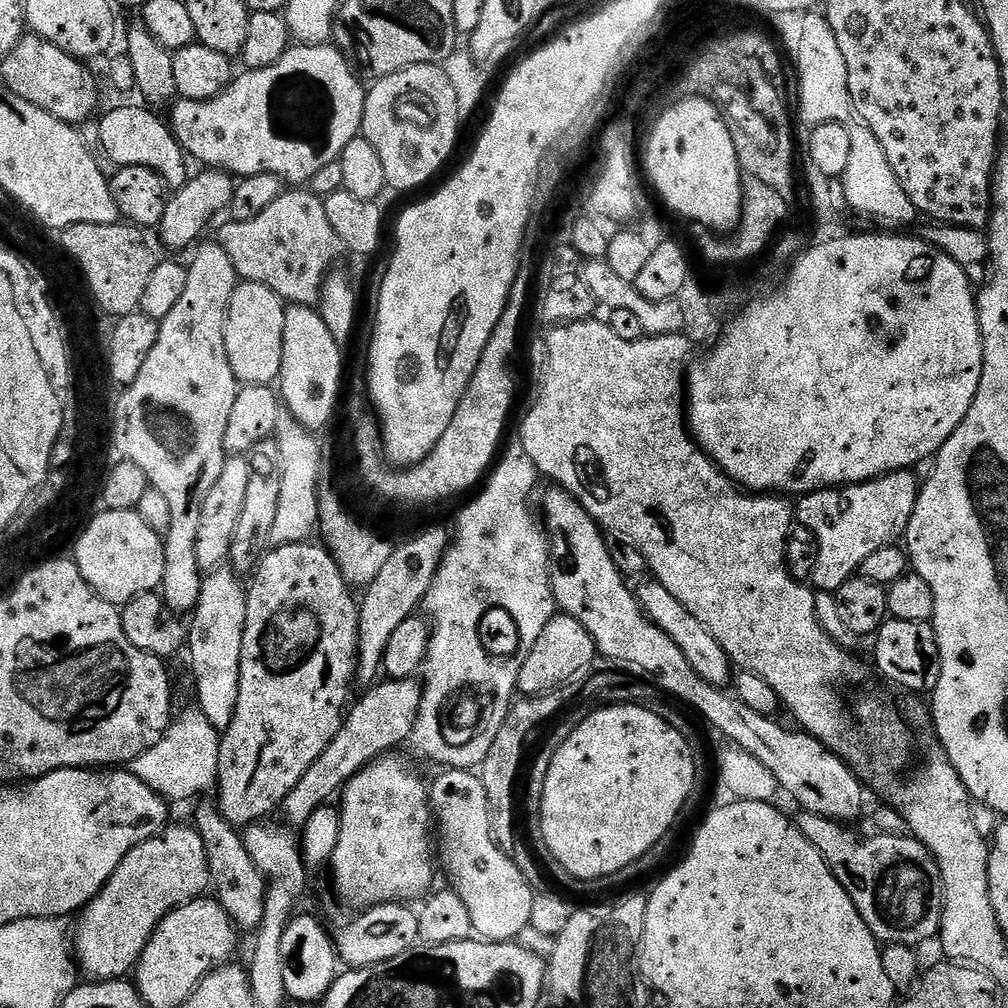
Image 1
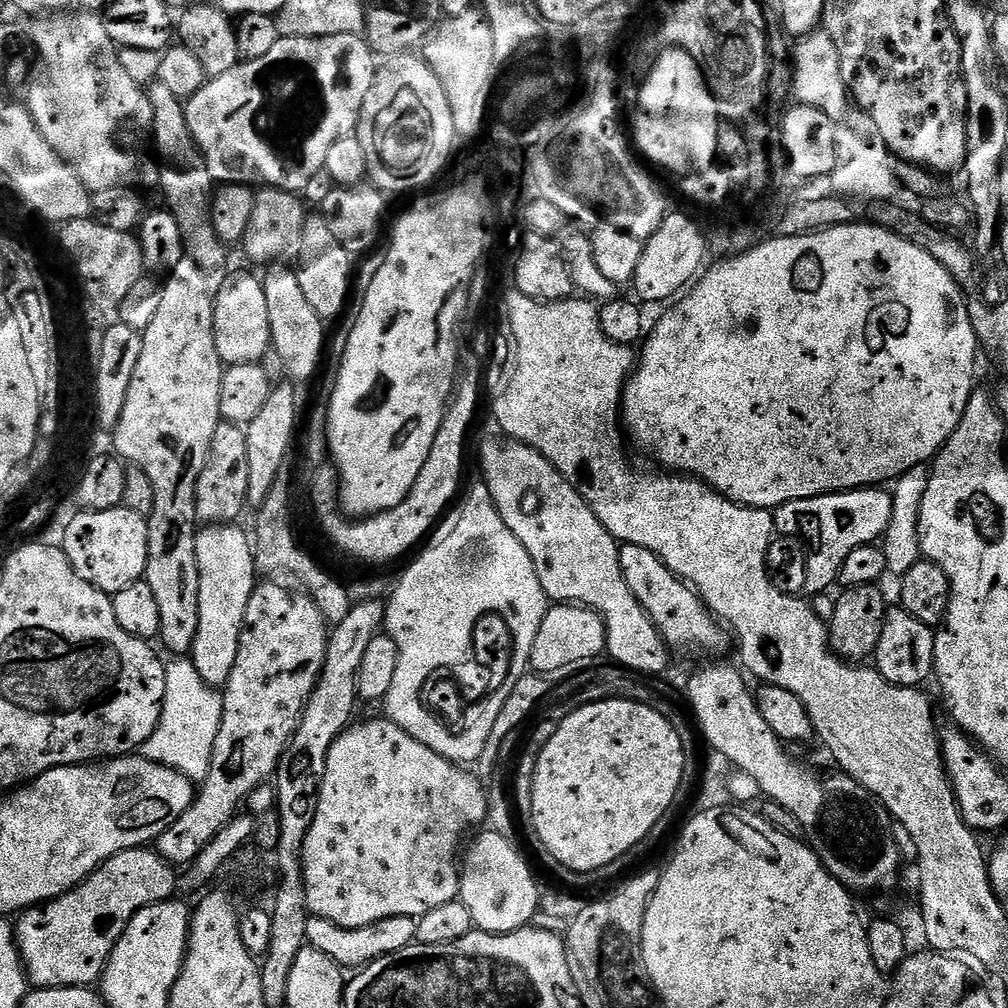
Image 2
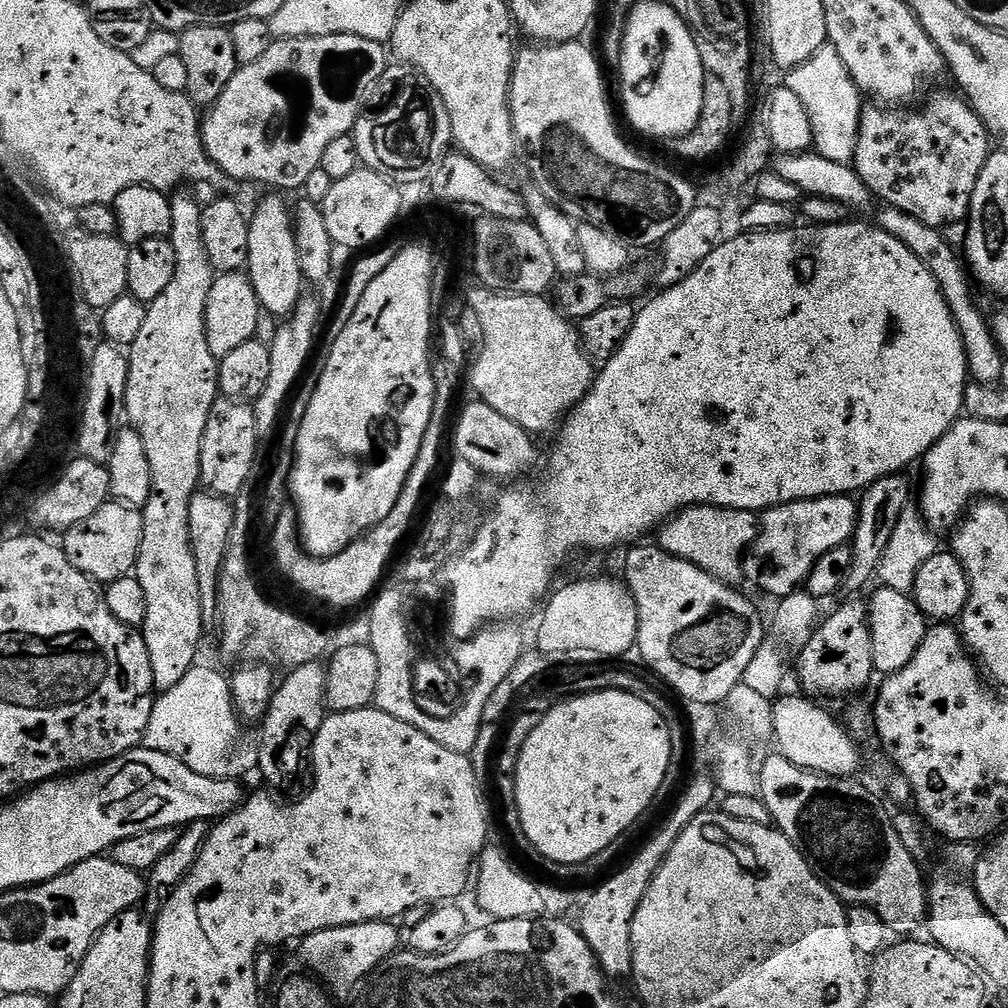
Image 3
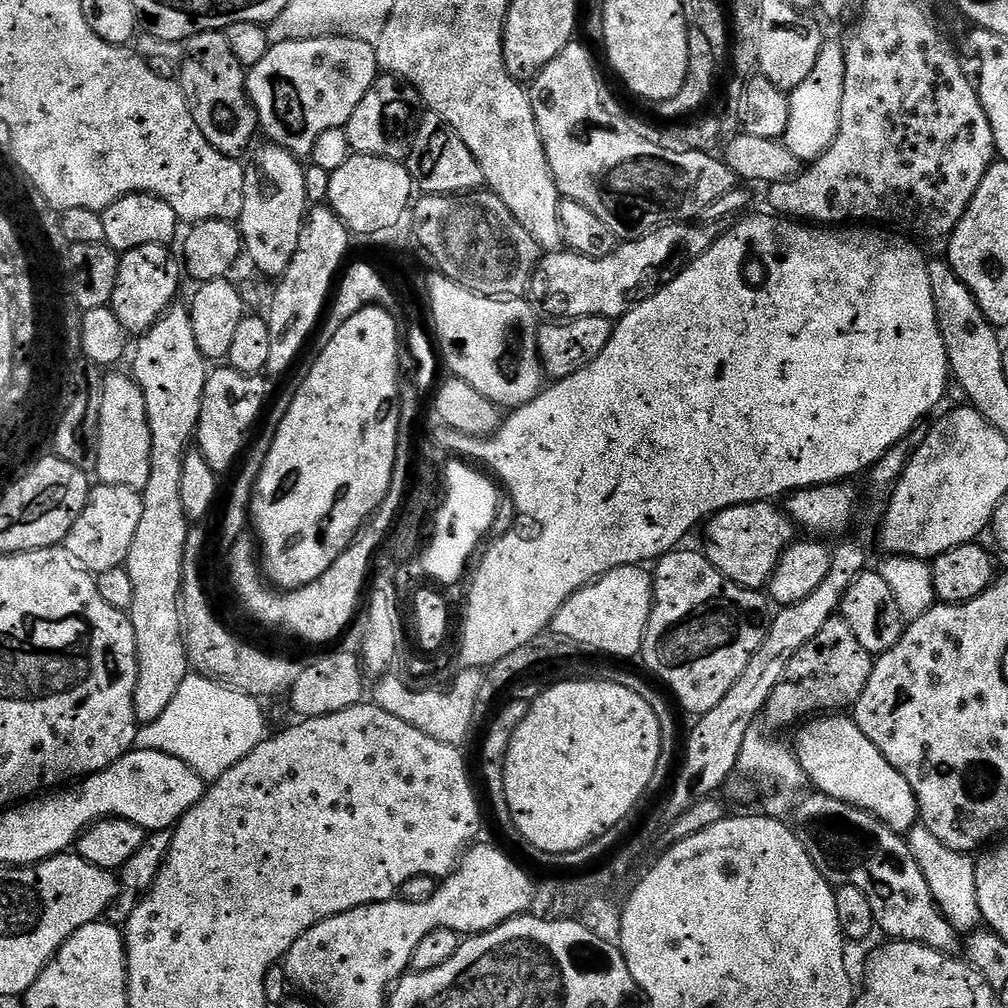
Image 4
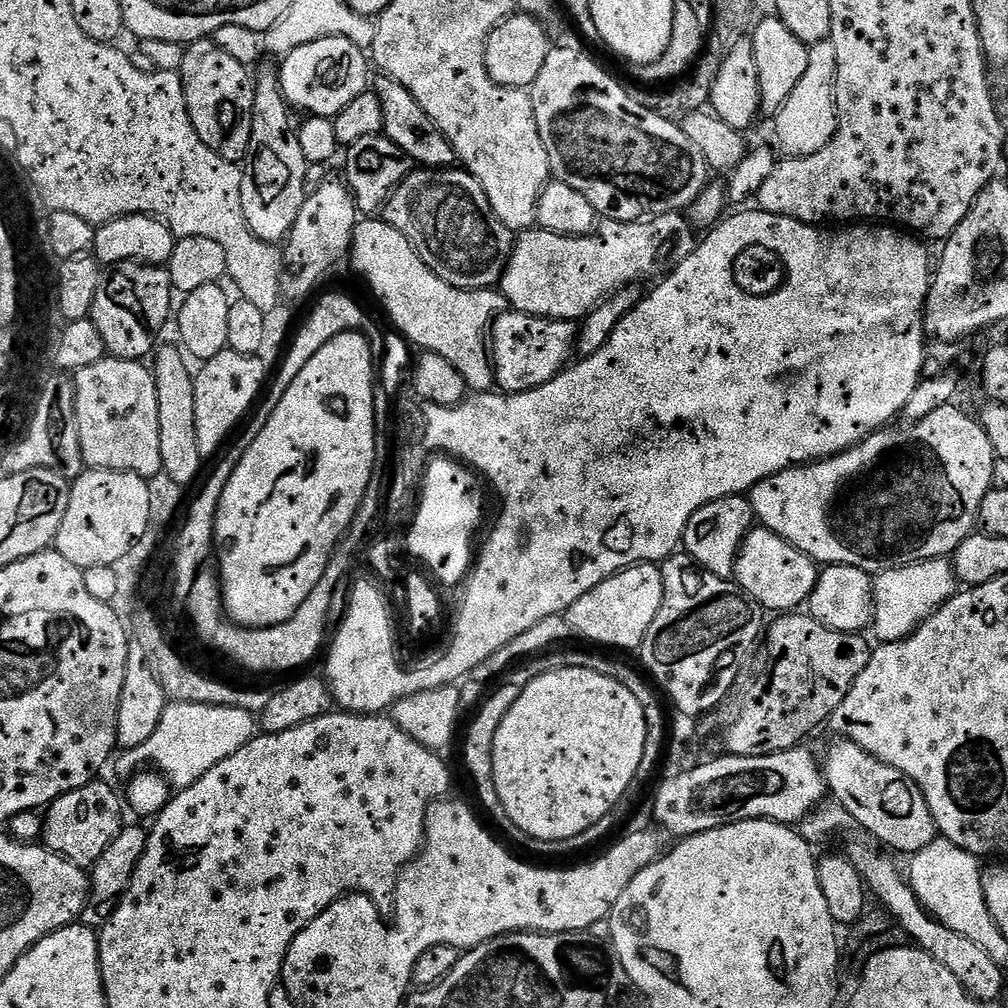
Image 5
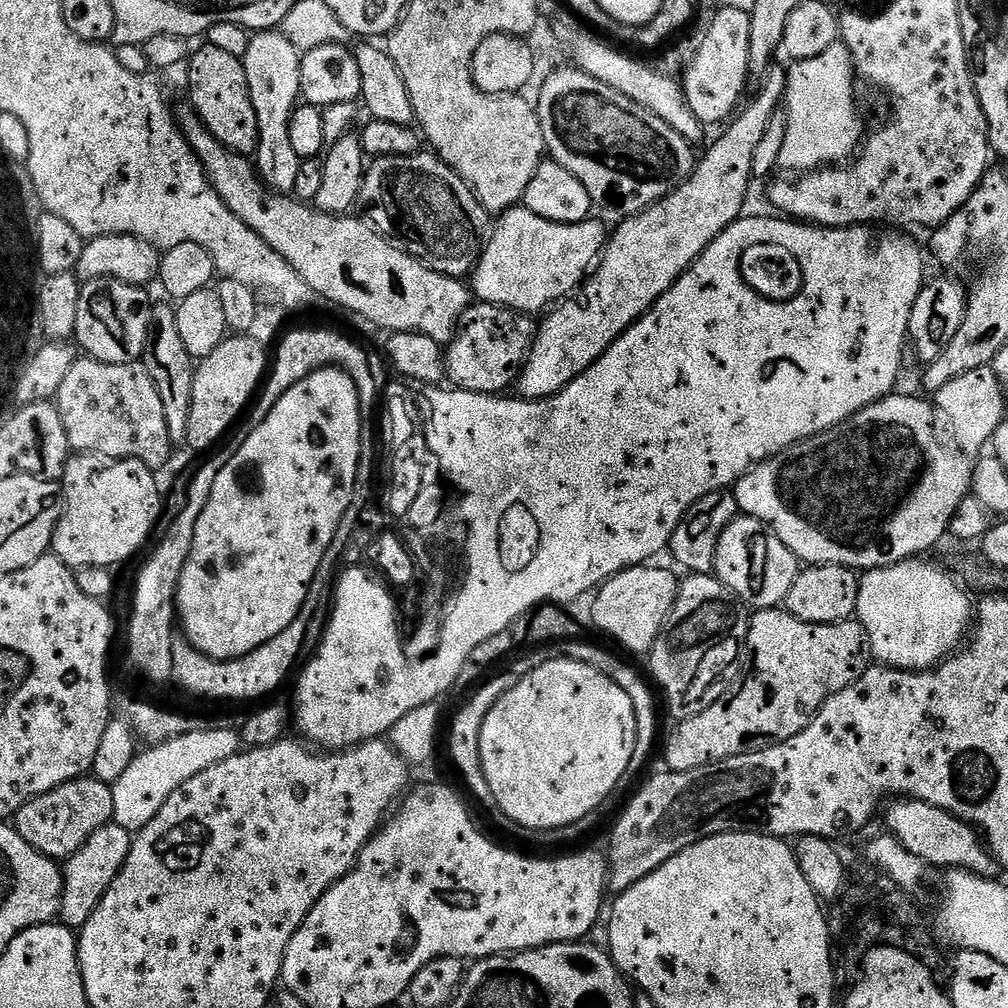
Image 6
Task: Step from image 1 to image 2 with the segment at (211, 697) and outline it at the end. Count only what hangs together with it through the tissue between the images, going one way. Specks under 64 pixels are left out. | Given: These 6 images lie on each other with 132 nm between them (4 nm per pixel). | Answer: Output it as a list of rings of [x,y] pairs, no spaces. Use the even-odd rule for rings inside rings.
[[[209,524],[201,527],[196,533],[196,561],[198,562],[198,634],[190,653],[192,665],[198,670],[202,682],[211,688],[220,690],[234,670],[234,658],[238,658],[240,631],[244,628],[246,606],[252,597],[252,591],[258,587],[258,569],[253,541],[235,524]]]

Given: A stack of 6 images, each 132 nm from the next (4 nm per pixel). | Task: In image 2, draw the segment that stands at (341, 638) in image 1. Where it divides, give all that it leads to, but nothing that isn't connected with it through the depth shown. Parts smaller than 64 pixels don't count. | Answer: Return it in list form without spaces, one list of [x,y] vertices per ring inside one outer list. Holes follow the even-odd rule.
[[[264,583],[252,591],[252,597],[246,606],[244,628],[240,631],[238,658],[234,658],[234,670],[230,670],[230,678],[222,689],[224,713],[218,738],[214,738],[214,754],[210,758],[208,779],[199,785],[196,799],[186,810],[186,814],[182,814],[182,818],[178,818],[174,826],[167,828],[154,841],[154,851],[173,866],[187,866],[196,860],[198,854],[202,854],[202,850],[210,846],[214,834],[218,834],[222,826],[236,819],[254,794],[254,790],[258,790],[260,784],[275,777],[282,754],[288,749],[296,727],[300,725],[300,718],[312,699],[312,693],[316,691],[316,683],[320,681],[324,669],[330,625],[320,613],[319,605],[308,594],[291,596],[280,585],[283,583]]]

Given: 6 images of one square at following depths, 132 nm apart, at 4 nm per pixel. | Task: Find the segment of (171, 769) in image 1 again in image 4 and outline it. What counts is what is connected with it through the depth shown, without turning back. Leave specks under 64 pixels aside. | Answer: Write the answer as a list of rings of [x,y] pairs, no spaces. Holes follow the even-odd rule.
[[[189,674],[178,686],[178,694],[174,694],[170,706],[162,710],[162,718],[137,731],[135,747],[170,754],[186,762],[206,782],[217,780],[230,766],[238,766],[266,738],[260,704],[255,696],[247,696],[205,676]]]

